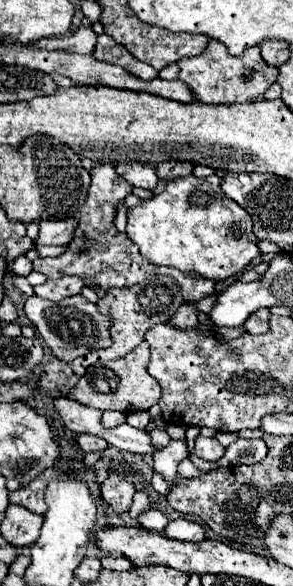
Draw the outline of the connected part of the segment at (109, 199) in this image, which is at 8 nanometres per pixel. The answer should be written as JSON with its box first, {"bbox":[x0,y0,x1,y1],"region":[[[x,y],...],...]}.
{"bbox":[33,163,215,301],"region":[[[95,163],[89,175],[91,175],[91,187],[87,199],[83,207],[73,215],[77,221],[77,229],[73,241],[69,243],[69,251],[59,257],[37,257],[33,261],[35,271],[47,275],[47,279],[57,279],[63,275],[79,275],[85,281],[85,285],[93,281],[105,291],[109,287],[131,287],[151,275],[175,275],[179,279],[185,301],[201,301],[205,295],[211,295],[215,291],[215,283],[209,283],[209,279],[199,279],[199,275],[187,275],[173,267],[155,265],[147,261],[143,255],[139,255],[139,247],[131,239],[127,239],[125,233],[119,233],[113,225],[115,203],[131,193],[133,189],[131,183],[119,177],[115,173],[115,167],[111,167],[109,163]]]}

